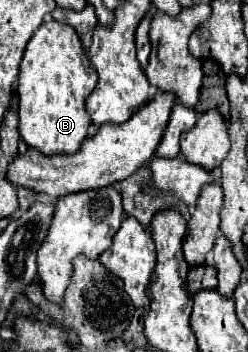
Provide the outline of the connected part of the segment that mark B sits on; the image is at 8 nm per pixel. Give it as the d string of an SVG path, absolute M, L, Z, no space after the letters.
M57 20L43 22L29 40L21 60L21 74L17 82L21 138L31 148L37 148L47 156L77 152L91 124L85 104L95 86L97 72L91 66L75 28Z

